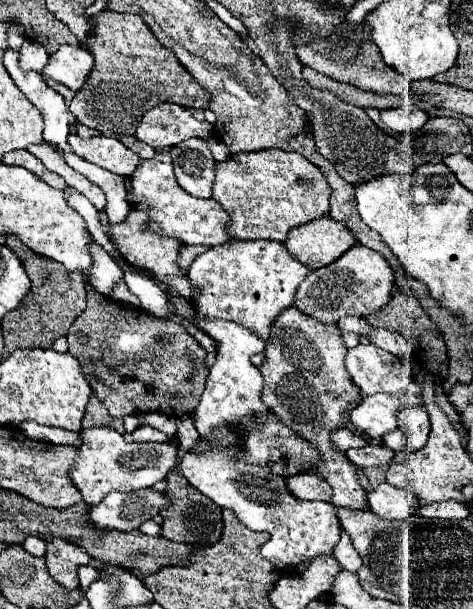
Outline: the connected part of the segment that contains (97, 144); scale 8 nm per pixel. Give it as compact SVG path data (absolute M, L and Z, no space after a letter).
M71 135L69 145L73 147L73 151L81 159L95 163L95 165L99 165L115 175L129 177L141 163L137 153L127 149L117 139L111 139L105 135L95 135L89 139L81 139L79 135Z

